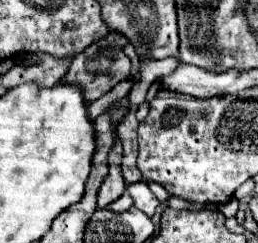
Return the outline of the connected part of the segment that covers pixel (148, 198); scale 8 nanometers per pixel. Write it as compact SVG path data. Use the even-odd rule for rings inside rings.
M145 181L129 183L129 185L127 185L127 191L129 191L129 195L133 197L135 207L137 207L137 209L141 209L145 215L153 217L153 213L155 213L155 209L157 209L159 201L157 201L157 197L151 193L149 185L147 185Z

